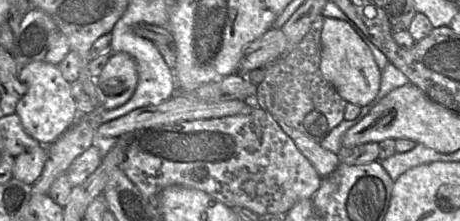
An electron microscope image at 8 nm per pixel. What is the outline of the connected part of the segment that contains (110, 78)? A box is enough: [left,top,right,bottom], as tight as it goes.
[96,52,138,110]

